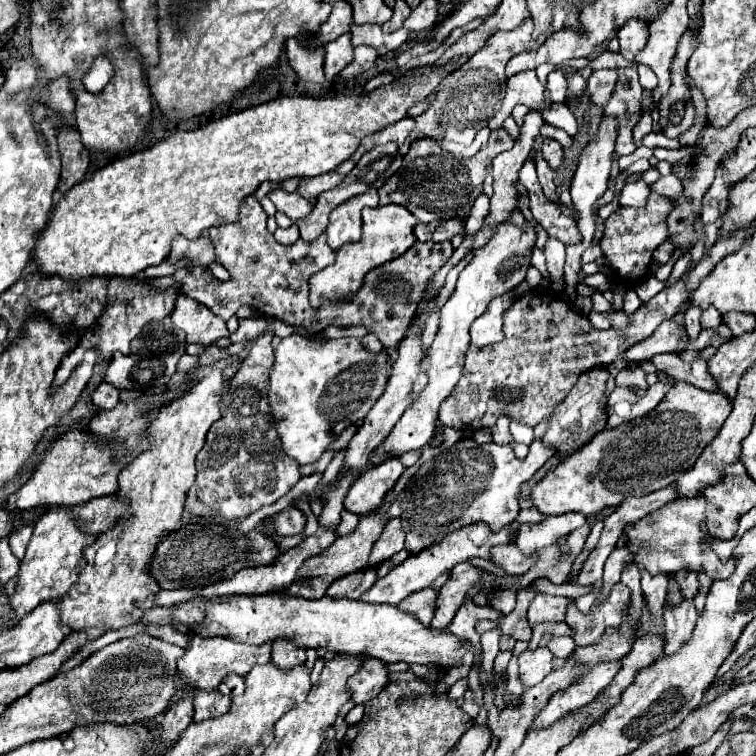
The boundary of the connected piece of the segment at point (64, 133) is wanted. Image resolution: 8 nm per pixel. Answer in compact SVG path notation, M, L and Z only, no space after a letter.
M61 125L57 133L59 153L61 153L61 179L59 179L59 193L69 191L75 183L81 183L85 171L89 167L89 151L83 149L79 141L79 133L73 127Z

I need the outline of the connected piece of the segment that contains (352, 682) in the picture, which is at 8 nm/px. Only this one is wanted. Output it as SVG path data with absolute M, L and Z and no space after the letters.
M367 657L361 665L361 669L349 679L349 691L351 699L355 703L367 703L369 699L377 697L379 691L389 683L389 671L383 661L377 661L375 657Z

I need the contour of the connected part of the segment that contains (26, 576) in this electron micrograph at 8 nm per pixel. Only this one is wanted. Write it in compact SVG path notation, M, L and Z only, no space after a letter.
M49 507L45 515L35 523L35 531L27 545L27 553L21 559L19 567L19 583L15 587L15 595L11 599L11 609L17 619L31 613L41 601L59 599L69 591L69 587L77 581L81 569L87 565L85 561L85 547L93 545L97 535L89 535L79 531L71 511L67 507Z

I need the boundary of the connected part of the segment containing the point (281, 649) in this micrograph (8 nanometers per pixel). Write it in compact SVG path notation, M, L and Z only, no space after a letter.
M277 639L273 645L273 661L281 665L281 669L289 669L305 663L305 649L293 645L287 639Z

